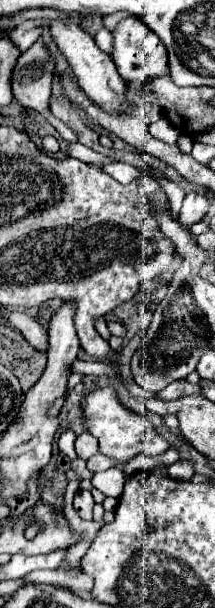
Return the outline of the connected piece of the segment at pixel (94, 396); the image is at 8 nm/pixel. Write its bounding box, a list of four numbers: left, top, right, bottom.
[83,387,169,467]

